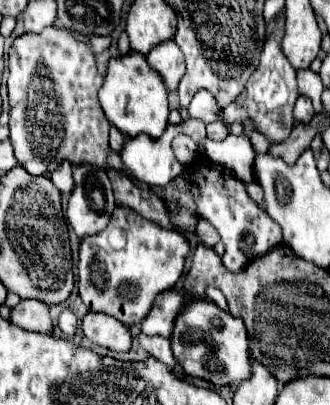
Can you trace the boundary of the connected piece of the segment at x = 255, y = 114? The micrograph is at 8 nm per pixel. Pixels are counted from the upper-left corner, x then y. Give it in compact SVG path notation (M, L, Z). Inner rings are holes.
M285 19L277 21L273 35L265 41L265 47L261 51L261 63L255 69L253 77L249 79L245 91L223 109L223 123L231 125L231 123L245 123L251 121L253 127L263 133L273 145L275 143L283 143L295 121L293 121L293 105L299 97L299 89L297 89L297 79L295 79L295 69L289 65L287 57L283 57L281 51L281 39L285 33Z

